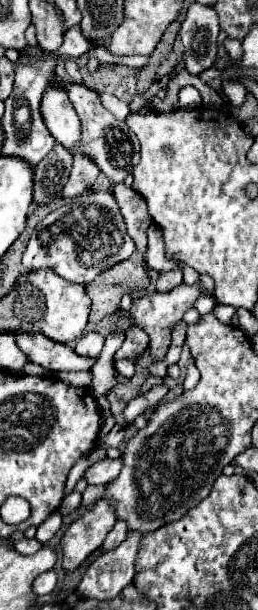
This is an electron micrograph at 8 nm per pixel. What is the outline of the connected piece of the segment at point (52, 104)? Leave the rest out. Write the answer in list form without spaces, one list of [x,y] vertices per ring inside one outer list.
[[[49,85],[41,101],[41,113],[55,141],[59,141],[67,149],[75,149],[77,141],[81,139],[81,121],[67,93]]]

